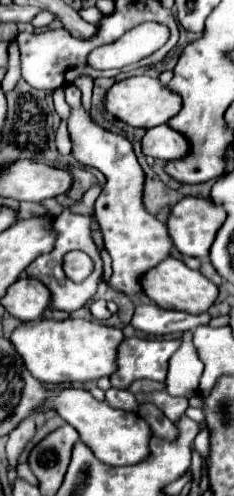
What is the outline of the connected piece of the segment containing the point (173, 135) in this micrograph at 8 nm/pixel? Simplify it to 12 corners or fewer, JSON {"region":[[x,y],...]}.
{"region":[[170,126],[148,128],[142,152],[160,160],[182,158],[188,140]]}

